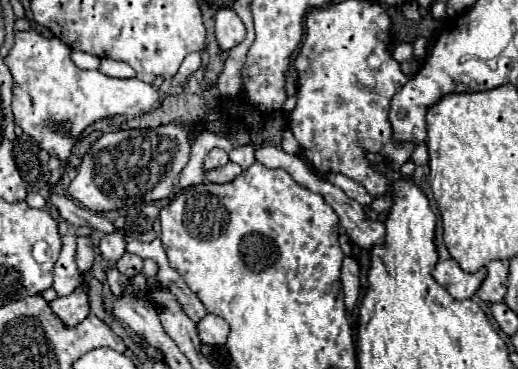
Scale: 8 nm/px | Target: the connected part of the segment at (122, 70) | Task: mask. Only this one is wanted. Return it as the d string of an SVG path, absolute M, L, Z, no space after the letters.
M102 58L102 64L98 70L104 72L106 76L114 76L114 78L134 78L136 76L136 72L126 62L118 62L118 60L110 60L110 58Z

